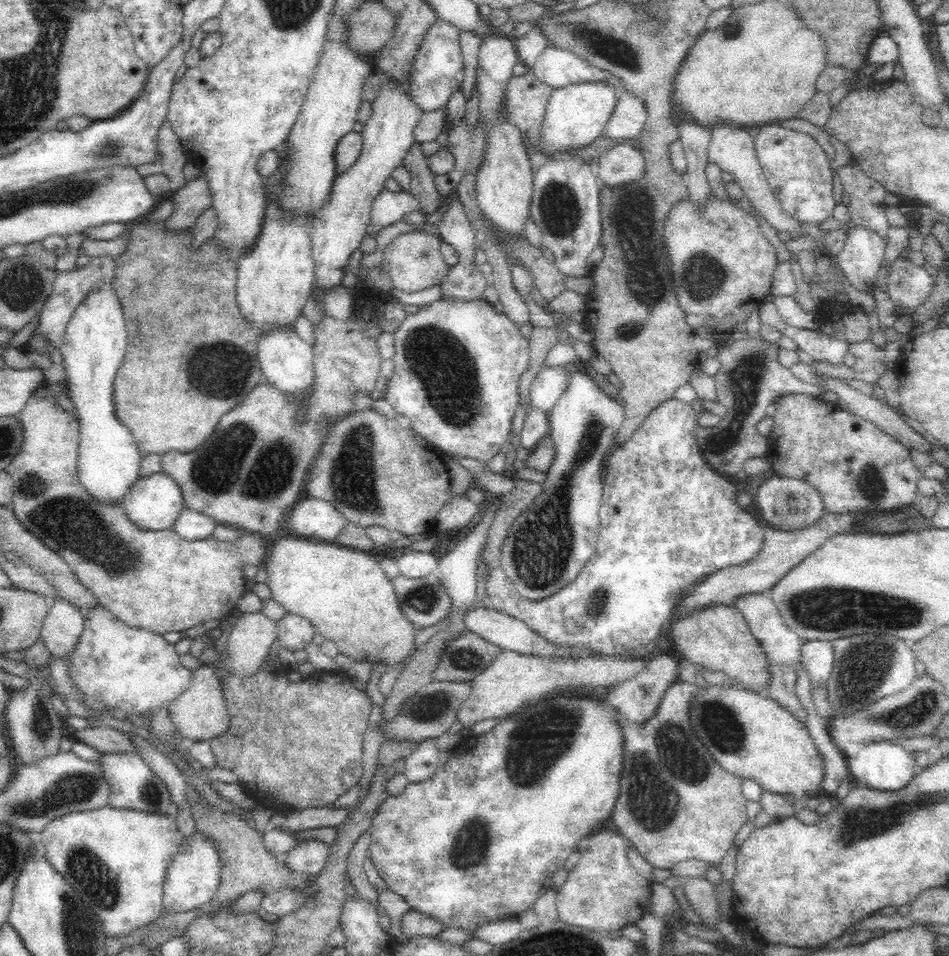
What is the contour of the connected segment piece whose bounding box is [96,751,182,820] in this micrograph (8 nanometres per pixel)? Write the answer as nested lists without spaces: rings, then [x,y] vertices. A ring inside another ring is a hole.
[[[122,751],[120,754],[102,753],[96,765],[100,767],[104,780],[110,787],[108,806],[131,808],[150,814],[165,814],[171,816],[172,820],[179,820],[182,817],[182,808],[176,807],[176,803],[172,803],[172,795],[168,795],[166,783],[142,761],[140,755],[129,754],[126,751]]]

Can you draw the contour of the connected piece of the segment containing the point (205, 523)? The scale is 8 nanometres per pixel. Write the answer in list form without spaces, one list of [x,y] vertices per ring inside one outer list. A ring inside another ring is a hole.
[[[184,508],[174,522],[174,532],[183,540],[205,540],[214,532],[217,523],[208,516],[190,508]]]

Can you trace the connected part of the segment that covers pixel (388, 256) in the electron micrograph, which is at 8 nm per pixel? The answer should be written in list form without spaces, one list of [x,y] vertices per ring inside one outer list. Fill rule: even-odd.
[[[418,230],[399,234],[391,240],[383,250],[384,260],[381,265],[392,279],[392,288],[406,292],[418,292],[418,290],[438,285],[448,275],[450,267],[440,253],[441,243],[441,237]]]

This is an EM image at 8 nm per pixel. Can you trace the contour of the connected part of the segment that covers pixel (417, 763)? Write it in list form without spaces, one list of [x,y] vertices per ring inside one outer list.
[[[432,738],[418,742],[417,749],[405,757],[406,769],[403,772],[409,783],[422,782],[430,778],[441,765],[440,751],[434,746]]]

